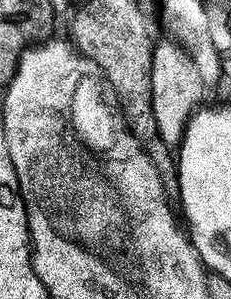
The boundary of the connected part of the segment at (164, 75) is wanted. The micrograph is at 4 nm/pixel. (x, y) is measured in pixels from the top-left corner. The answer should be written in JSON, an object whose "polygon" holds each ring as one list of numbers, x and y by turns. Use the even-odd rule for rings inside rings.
{"polygon":[[171,38,157,41,152,45,149,63,149,94,152,114,155,116,156,130,160,138,170,148,178,147,184,134,184,126,198,107,201,96,200,84,203,79,193,58]]}

